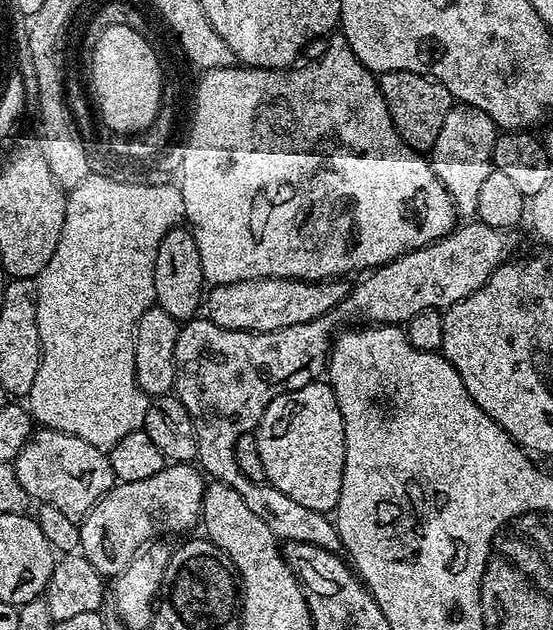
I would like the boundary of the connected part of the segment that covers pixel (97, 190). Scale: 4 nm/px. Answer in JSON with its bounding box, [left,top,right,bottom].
[26,174,185,450]

